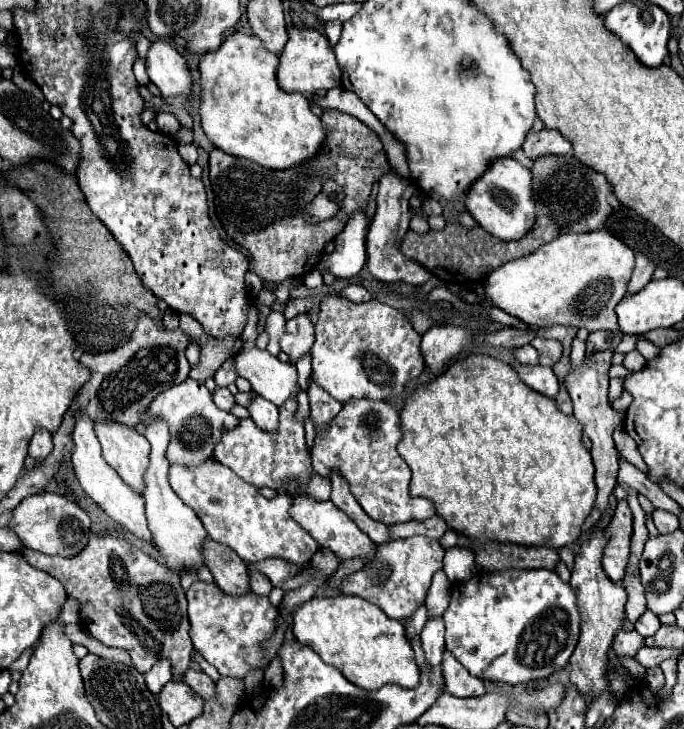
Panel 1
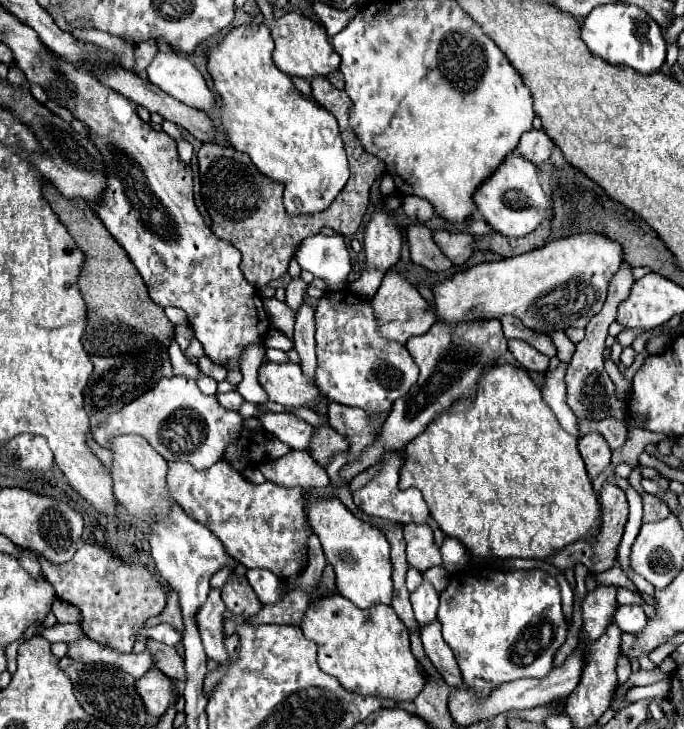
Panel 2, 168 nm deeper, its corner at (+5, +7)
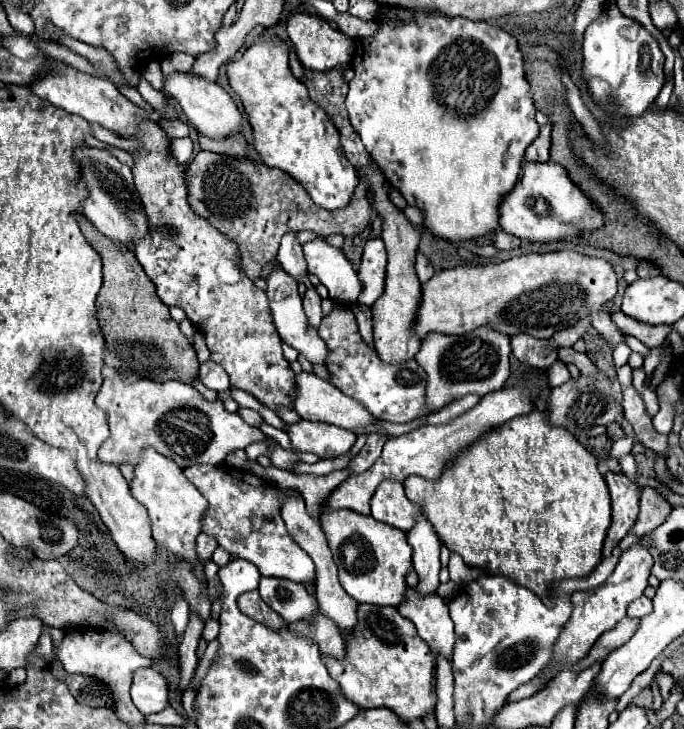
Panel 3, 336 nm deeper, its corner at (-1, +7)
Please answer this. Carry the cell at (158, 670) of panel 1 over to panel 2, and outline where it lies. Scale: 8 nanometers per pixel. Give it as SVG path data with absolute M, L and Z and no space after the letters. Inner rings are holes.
M159 624L159 626L153 626L153 628L145 628L143 636L155 638L157 642L163 642L167 646L175 646L181 640L181 634L177 634L169 624Z

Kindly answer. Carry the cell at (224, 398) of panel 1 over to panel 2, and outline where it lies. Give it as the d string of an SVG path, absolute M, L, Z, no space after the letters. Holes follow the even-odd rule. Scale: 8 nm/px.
M227 392L227 394L215 394L219 404L227 410L239 410L239 406L243 404L243 398L239 392Z

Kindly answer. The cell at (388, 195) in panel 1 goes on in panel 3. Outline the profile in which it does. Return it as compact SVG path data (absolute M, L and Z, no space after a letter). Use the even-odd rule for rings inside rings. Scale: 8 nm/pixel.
M381 238L367 240L357 276L361 280L359 302L371 306L385 290L385 266L387 266L387 250Z

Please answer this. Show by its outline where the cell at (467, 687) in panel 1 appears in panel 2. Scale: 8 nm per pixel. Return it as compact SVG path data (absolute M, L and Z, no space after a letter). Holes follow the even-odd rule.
M433 622L429 626L423 626L421 628L421 642L423 642L427 658L433 662L433 666L443 676L443 680L451 688L461 688L463 676L459 674L459 664L455 662L455 656L451 654L451 648L441 638L441 624Z

